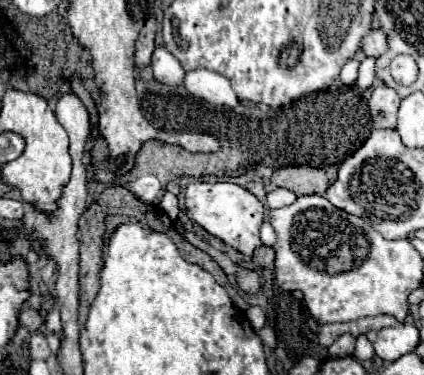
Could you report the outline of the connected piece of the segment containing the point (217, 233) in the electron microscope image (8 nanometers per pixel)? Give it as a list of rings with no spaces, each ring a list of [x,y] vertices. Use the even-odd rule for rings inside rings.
[[[192,182],[186,186],[186,210],[190,218],[202,226],[208,234],[222,240],[224,244],[232,246],[234,250],[252,256],[252,252],[262,244],[258,230],[264,222],[264,208],[256,196],[244,190],[238,184],[230,182]],[[218,214],[218,216],[216,216]]]

